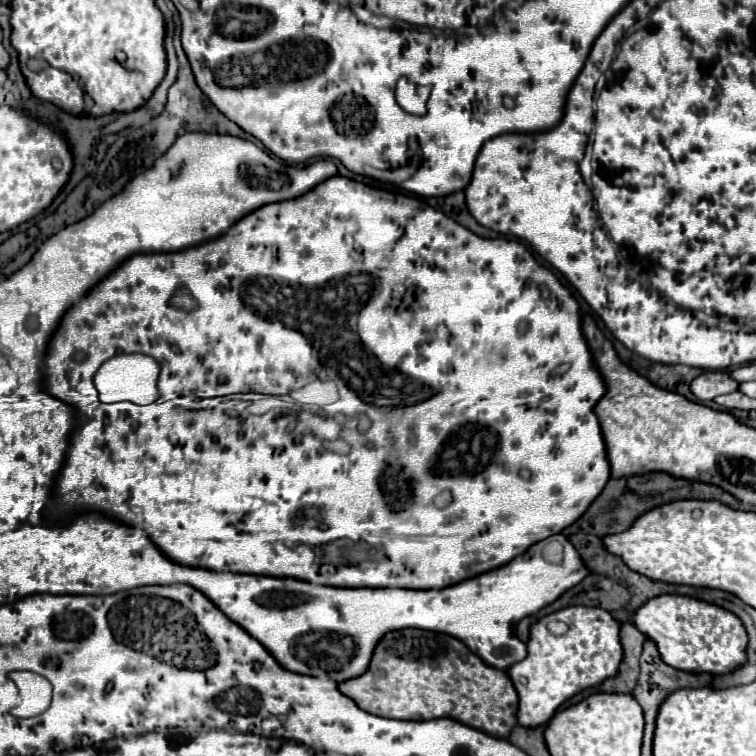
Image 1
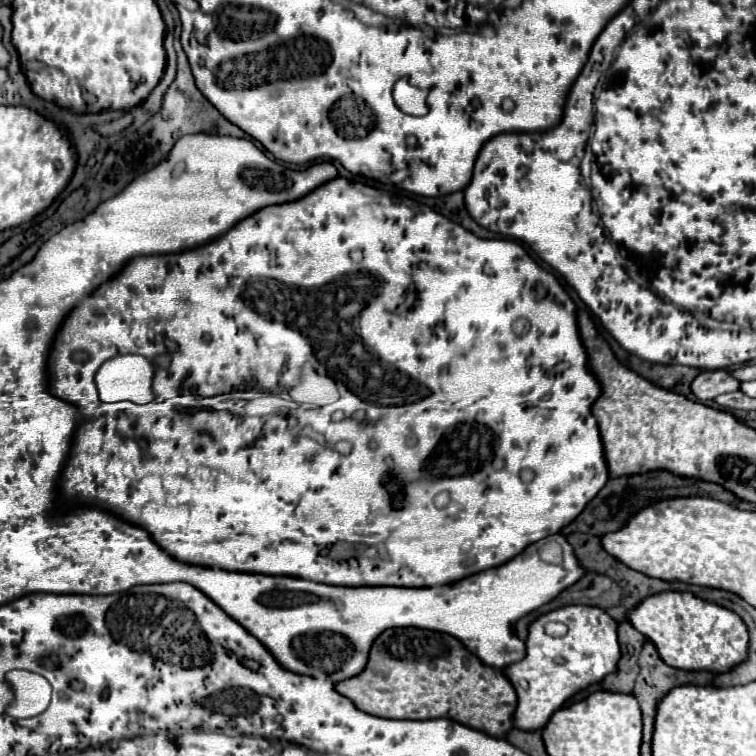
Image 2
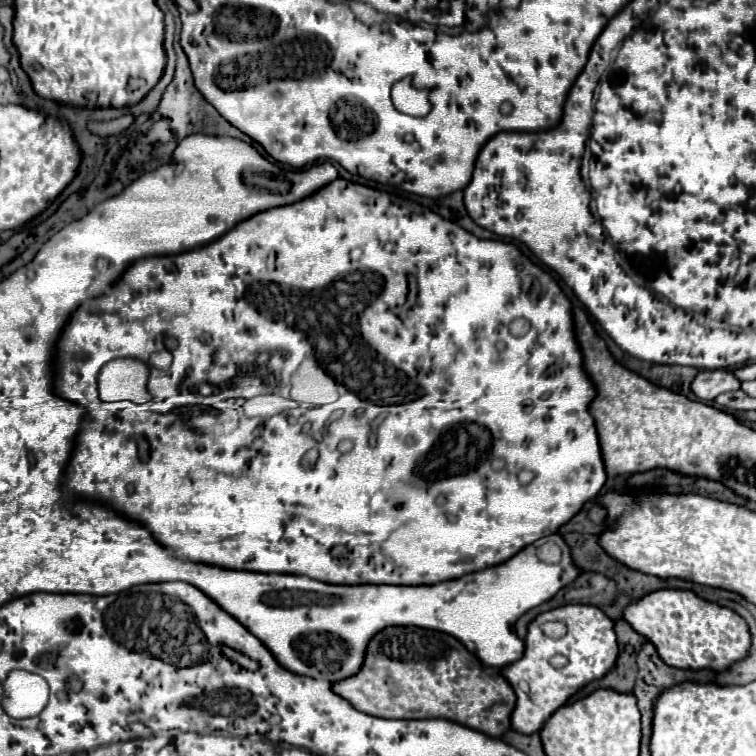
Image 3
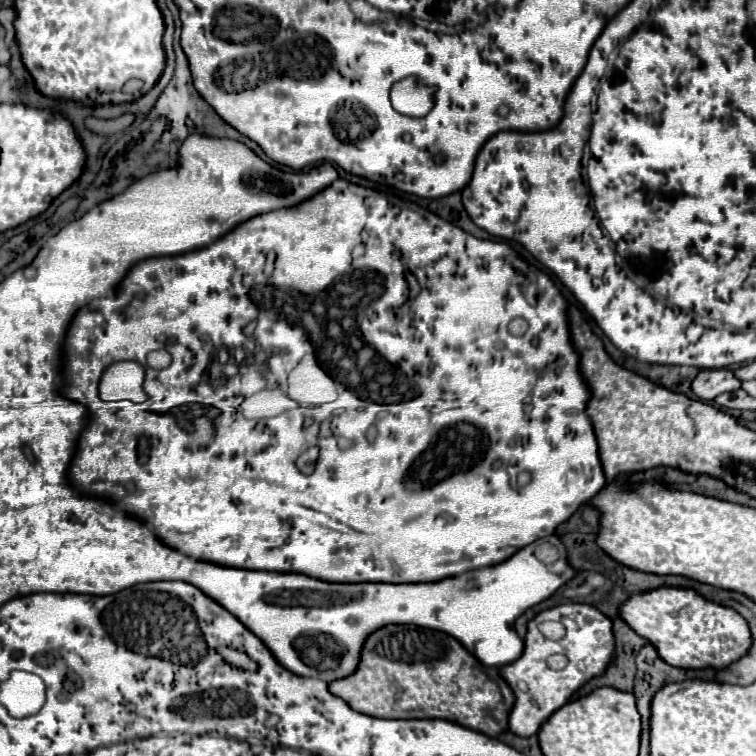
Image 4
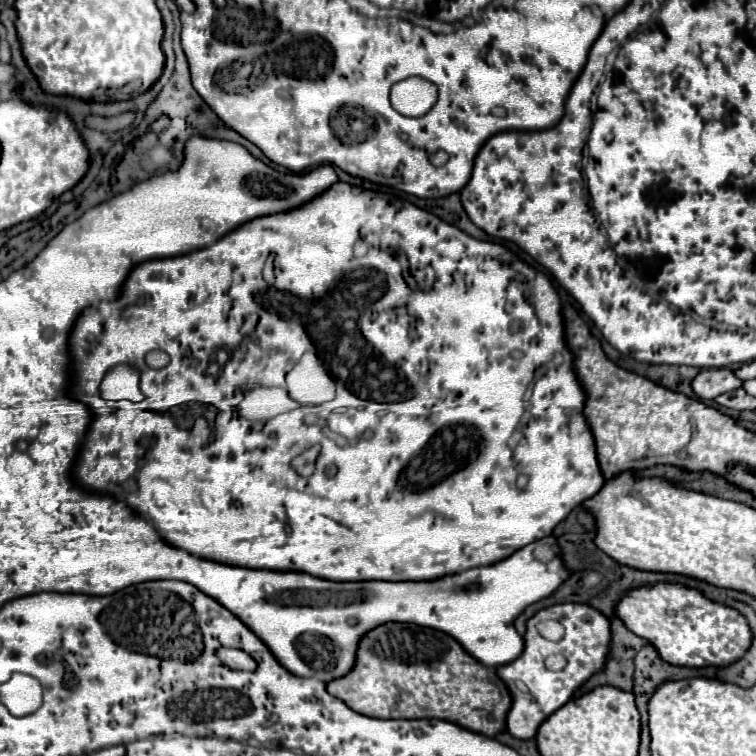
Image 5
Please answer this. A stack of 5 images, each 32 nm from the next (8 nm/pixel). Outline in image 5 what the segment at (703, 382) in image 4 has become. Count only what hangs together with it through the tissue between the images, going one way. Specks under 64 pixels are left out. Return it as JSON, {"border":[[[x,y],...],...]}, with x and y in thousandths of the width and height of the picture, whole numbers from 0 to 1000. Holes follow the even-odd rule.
{"border":[[[942,487],[926,489],[926,495],[915,505],[915,516],[929,529],[944,529],[947,524],[979,513],[981,505],[971,497],[966,487]]]}

